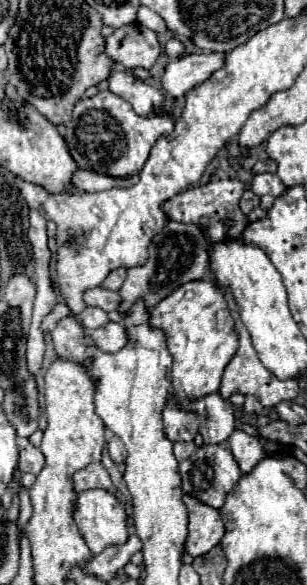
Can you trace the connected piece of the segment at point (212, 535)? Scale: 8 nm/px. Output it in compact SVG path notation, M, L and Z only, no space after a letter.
M185 494L183 504L189 512L189 534L185 540L185 552L195 556L207 554L225 534L225 526L221 522L219 510L193 500L193 496Z

